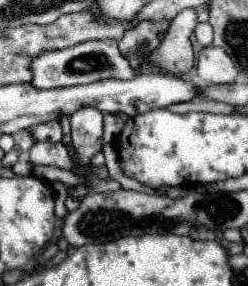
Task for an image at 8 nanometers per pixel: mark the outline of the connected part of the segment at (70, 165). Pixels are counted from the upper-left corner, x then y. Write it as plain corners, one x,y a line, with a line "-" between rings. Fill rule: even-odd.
34,143
30,147
30,163
32,165
54,165
60,169
74,169
76,163
68,155
66,147
62,143

